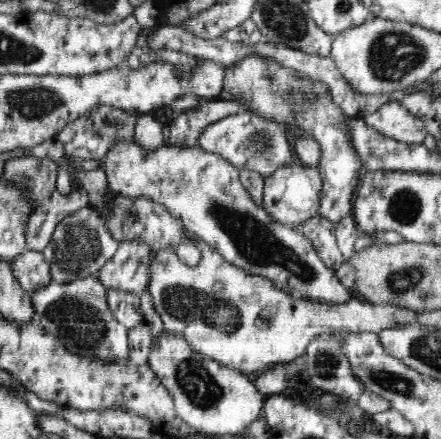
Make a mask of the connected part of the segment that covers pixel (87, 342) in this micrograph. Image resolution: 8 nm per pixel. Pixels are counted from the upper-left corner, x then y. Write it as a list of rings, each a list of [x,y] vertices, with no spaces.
[[[95,275],[70,283],[53,280],[37,290],[26,290],[31,298],[31,314],[44,329],[60,338],[67,350],[99,359],[125,362],[128,358],[128,328],[110,312],[106,299],[108,289]]]

